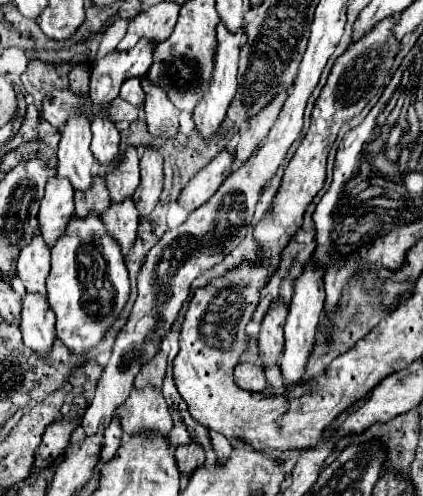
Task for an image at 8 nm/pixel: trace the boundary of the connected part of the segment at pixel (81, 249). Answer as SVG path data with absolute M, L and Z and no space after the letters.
M89 211L85 217L73 215L67 223L65 233L61 239L51 247L51 271L47 277L47 299L57 317L57 337L75 353L97 345L107 329L117 321L117 313L123 311L129 297L129 277L127 267L121 255L117 241L107 233L101 217L97 211Z

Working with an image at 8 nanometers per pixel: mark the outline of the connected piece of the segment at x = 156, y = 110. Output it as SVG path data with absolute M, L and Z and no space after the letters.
M147 73L141 77L143 91L145 91L145 115L147 115L147 125L149 133L163 137L169 133L169 137L175 137L177 127L179 127L179 111L177 107L169 101L167 93L159 85L153 85L153 81L147 79Z

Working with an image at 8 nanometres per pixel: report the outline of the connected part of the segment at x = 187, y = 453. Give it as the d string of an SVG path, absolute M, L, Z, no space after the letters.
M197 441L179 445L179 447L175 449L175 457L177 457L179 471L185 473L187 477L193 473L193 469L195 469L197 465L203 465L203 463L205 463L205 451L203 451L203 445L199 445Z

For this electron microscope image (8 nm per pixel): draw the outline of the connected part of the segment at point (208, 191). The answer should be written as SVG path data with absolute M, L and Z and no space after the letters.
M227 147L219 151L213 157L213 161L207 167L203 167L181 191L179 205L191 213L193 209L197 209L197 205L209 201L209 197L213 197L213 193L219 189L221 181L225 181L225 177L229 177L229 173L233 171L233 161L235 161L233 151L229 151Z

